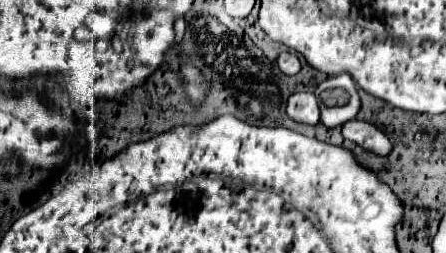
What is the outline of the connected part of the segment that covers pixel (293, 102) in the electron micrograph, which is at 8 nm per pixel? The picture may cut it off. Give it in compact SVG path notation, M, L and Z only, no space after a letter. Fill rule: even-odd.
M295 93L289 97L287 103L287 115L305 125L317 125L319 123L319 107L313 93Z

